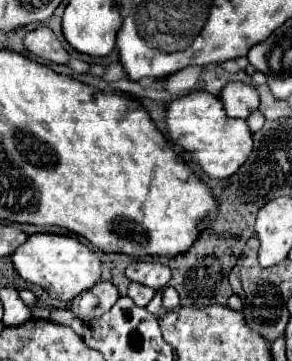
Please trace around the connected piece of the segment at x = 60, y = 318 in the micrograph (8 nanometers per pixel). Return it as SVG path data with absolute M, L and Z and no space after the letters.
M52 310L50 320L52 322L58 322L58 324L64 324L64 326L70 326L78 336L84 334L84 330L82 330L84 328L84 322L78 320L70 310Z

